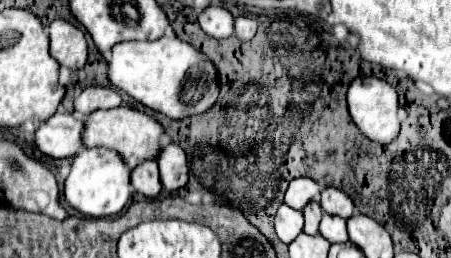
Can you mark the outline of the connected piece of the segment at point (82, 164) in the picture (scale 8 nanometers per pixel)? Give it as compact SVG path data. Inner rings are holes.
M84 148L74 156L72 172L68 174L64 184L64 194L68 204L86 216L116 216L130 200L130 168L122 160L122 156L110 148Z

